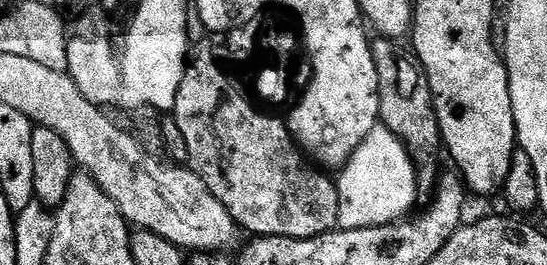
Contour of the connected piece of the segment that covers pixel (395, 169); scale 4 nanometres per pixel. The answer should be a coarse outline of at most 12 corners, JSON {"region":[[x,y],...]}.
{"region":[[378,124],[335,179],[337,227],[413,213],[416,163]]}

